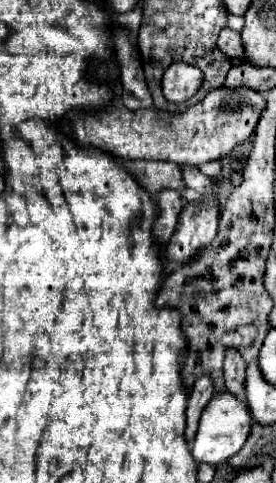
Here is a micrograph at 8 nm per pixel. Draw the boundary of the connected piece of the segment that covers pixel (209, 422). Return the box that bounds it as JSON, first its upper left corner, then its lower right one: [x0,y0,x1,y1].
[192,390,252,464]

